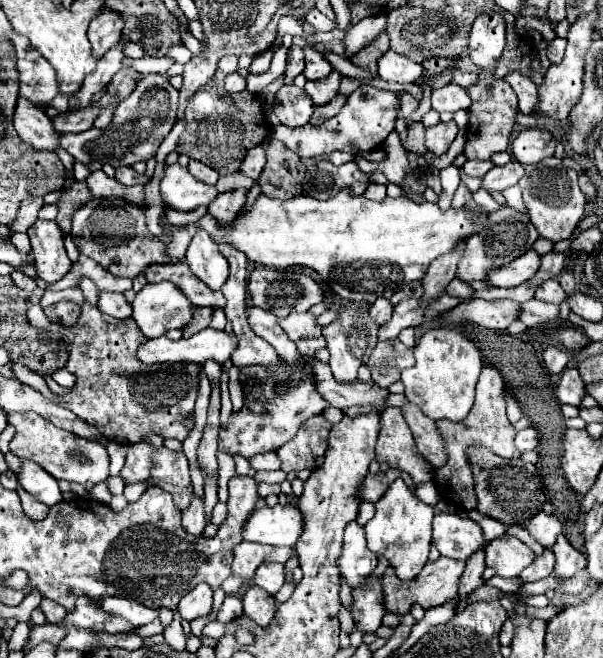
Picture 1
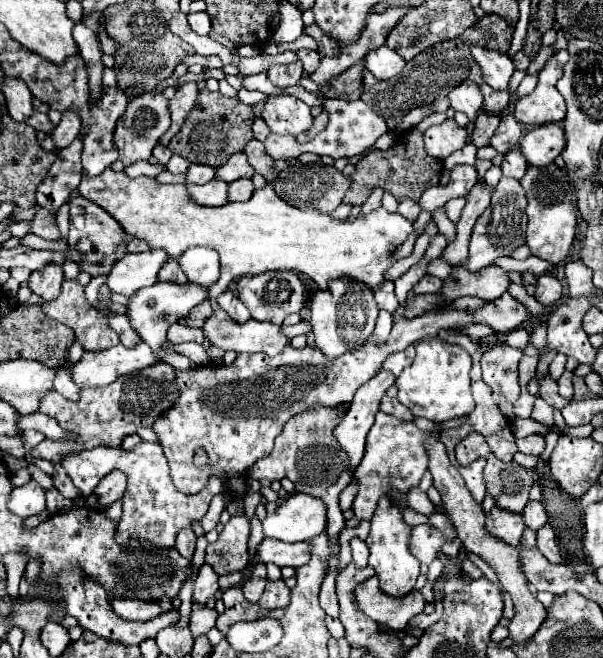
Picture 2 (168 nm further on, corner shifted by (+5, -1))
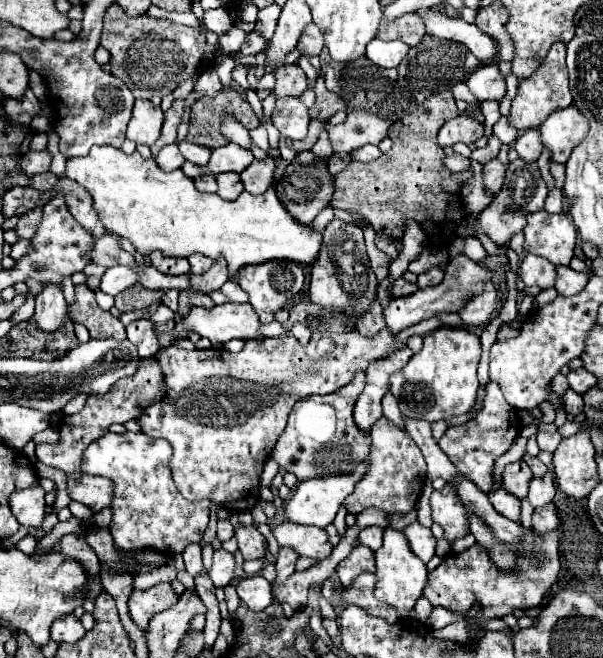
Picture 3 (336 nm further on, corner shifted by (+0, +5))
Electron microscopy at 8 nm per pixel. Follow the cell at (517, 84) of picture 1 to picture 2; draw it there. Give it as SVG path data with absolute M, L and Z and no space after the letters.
M479 46L473 48L471 54L483 70L483 80L493 90L509 90L509 80L515 72L515 64L507 54L499 54L495 50L485 50Z

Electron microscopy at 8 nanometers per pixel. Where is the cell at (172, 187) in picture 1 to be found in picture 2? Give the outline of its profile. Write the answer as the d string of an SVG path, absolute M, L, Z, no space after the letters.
M215 178L203 186L195 184L185 184L185 186L191 200L201 206L223 206L227 202L227 182L223 180Z

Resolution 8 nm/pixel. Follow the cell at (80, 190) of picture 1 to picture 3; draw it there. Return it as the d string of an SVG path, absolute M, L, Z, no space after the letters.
M42 208L30 210L30 212L22 214L22 216L18 218L16 228L14 228L14 232L18 234L18 238L30 240L30 238L34 236L34 232L36 232L36 226L40 224L40 218L42 218Z

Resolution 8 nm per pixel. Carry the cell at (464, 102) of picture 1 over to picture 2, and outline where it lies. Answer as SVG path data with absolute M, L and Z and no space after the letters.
M473 82L459 84L459 86L453 88L453 92L449 94L449 104L451 104L451 108L457 110L457 112L467 114L467 118L470 120L466 126L468 142L471 142L471 132L473 132L475 128L475 116L477 116L477 110L481 108L481 102L483 102L481 90L479 90L479 86L473 84Z

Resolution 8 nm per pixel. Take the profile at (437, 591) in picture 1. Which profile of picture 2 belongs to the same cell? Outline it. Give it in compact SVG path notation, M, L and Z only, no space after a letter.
M377 576L357 586L355 598L359 602L361 612L365 612L375 622L385 624L393 630L403 630L409 624L409 620L421 614L423 608L427 606L425 598L417 590L409 592L409 596L399 596L399 598L385 596L385 592L379 590Z

